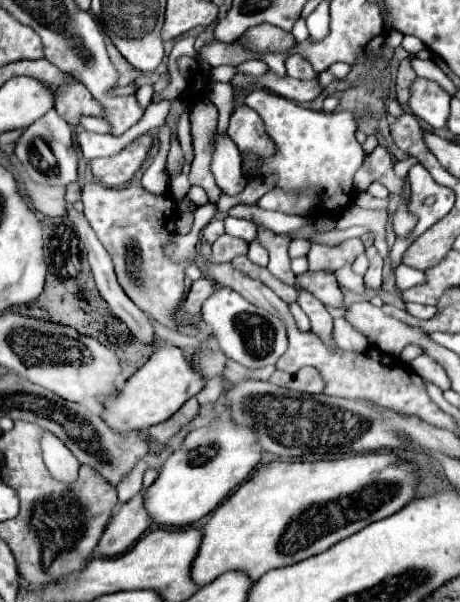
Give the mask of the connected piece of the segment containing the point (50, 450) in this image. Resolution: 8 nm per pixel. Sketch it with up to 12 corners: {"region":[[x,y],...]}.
{"region":[[54,433],[40,437],[56,479],[74,481],[80,463]]}

